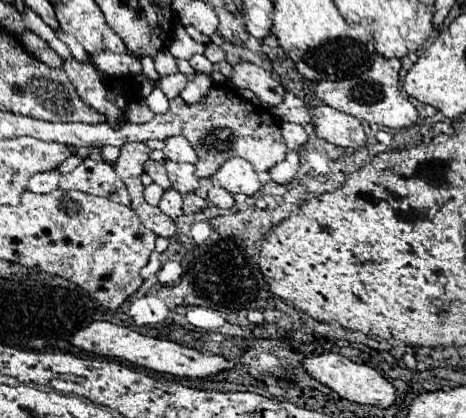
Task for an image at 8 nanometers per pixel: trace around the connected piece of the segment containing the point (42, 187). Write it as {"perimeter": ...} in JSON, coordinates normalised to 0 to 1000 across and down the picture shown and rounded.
{"perimeter":[[[124,407],[73,416],[73,421],[64,426],[64,435],[60,435],[60,455],[64,455],[64,459],[77,459],[77,464],[112,459],[112,455],[124,450],[124,426],[129,426],[129,411],[124,411]]]}

